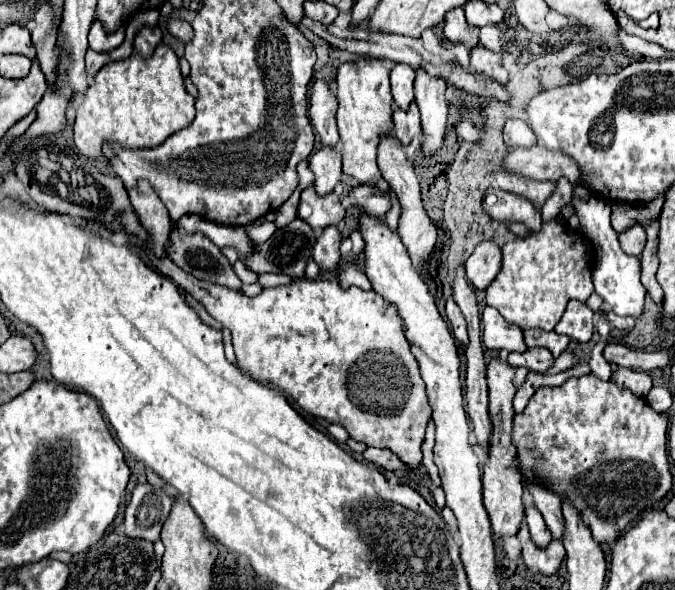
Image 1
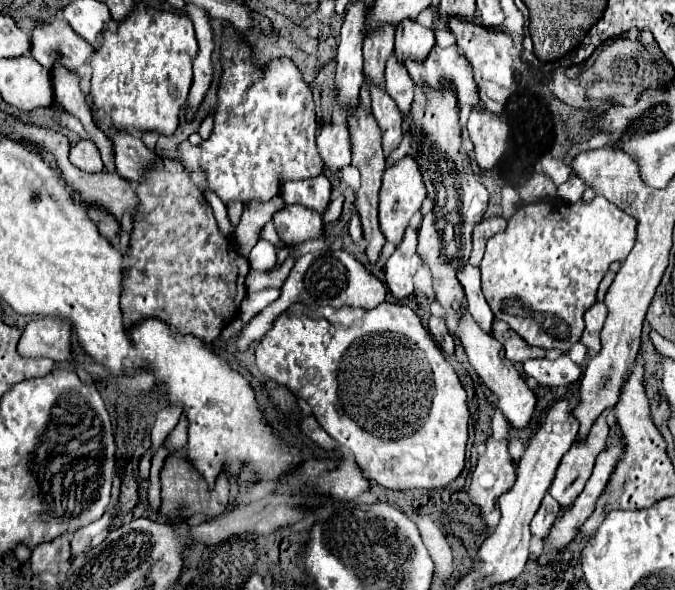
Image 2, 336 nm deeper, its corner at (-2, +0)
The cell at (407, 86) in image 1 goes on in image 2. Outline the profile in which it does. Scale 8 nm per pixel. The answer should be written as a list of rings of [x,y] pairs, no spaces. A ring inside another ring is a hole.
[[[404,20],[396,28],[396,48],[394,56],[398,64],[404,64],[406,58],[414,62],[424,62],[430,50],[434,48],[434,32],[430,28],[420,26],[418,22]]]

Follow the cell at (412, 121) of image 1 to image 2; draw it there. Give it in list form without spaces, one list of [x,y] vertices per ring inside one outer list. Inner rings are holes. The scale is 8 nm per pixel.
[[[390,56],[390,62],[386,62],[386,92],[394,98],[400,112],[408,118],[410,106],[414,100],[414,82],[410,80],[406,68],[398,68],[394,56]]]

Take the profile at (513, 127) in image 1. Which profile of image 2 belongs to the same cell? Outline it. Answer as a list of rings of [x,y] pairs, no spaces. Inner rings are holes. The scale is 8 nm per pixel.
[[[436,46],[422,64],[410,64],[410,60],[406,60],[406,70],[414,84],[418,86],[426,84],[432,90],[438,90],[442,84],[450,82],[460,108],[464,104],[468,104],[470,108],[482,106],[474,72],[468,60],[462,54],[458,54],[456,46],[450,48]]]

